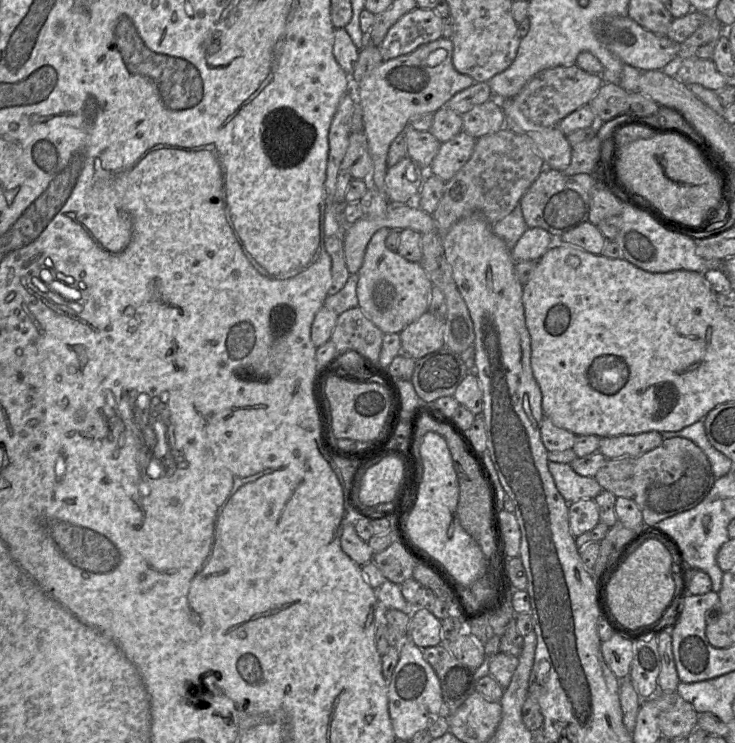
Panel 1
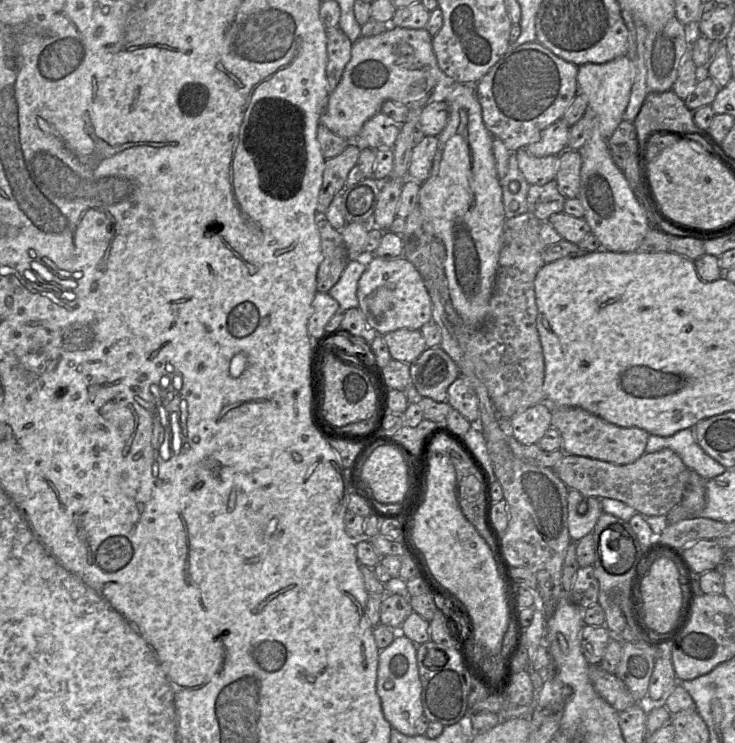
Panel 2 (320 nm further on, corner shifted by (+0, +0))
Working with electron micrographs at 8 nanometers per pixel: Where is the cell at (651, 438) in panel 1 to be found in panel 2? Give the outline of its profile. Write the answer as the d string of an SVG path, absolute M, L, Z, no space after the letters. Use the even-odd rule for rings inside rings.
M552 406L551 427L558 429L563 438L562 450L565 454L584 456L613 464L630 464L638 460L644 453L649 433L637 427L620 427L612 424L579 407Z

